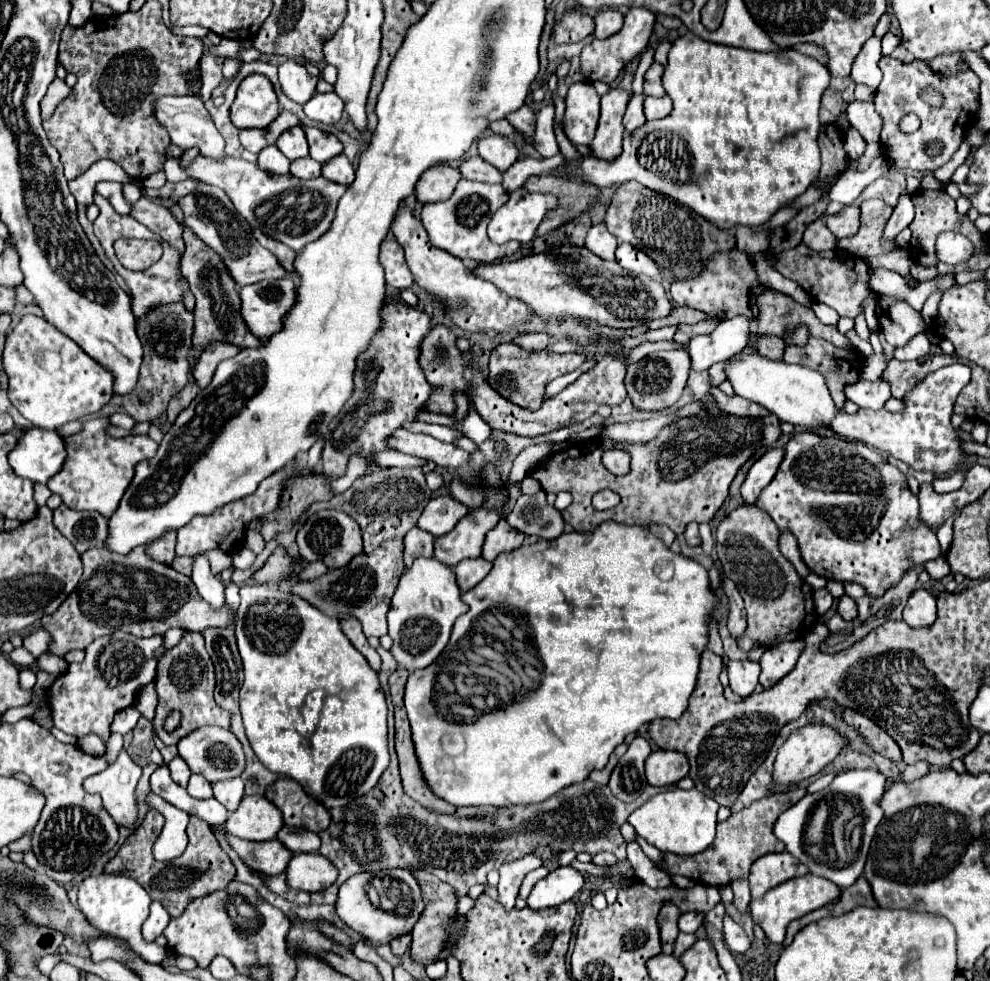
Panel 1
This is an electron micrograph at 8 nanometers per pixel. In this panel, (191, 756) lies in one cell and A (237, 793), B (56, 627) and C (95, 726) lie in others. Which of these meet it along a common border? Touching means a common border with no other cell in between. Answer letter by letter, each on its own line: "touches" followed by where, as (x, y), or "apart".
A: touches (226, 779)
B: apart
C: apart

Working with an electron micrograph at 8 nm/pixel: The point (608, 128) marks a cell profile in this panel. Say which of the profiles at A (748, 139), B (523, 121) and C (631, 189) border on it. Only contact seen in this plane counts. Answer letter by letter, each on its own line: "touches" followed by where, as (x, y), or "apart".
A: touches (613, 156)
B: apart
C: apart

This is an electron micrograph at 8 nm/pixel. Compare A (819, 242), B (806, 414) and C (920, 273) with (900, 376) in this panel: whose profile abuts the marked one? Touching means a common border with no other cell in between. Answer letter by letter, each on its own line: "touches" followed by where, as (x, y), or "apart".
A: apart
B: apart
C: apart

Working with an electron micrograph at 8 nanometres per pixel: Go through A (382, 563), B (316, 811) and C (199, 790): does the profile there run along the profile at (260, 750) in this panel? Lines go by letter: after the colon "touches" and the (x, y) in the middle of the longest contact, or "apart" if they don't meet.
A: touches (312, 605)
B: touches (305, 790)
C: apart

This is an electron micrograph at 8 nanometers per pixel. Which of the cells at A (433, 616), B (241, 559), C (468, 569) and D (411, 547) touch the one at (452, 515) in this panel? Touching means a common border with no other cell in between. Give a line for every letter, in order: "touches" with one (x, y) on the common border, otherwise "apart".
A: apart
B: apart
C: apart
D: touches (426, 531)

